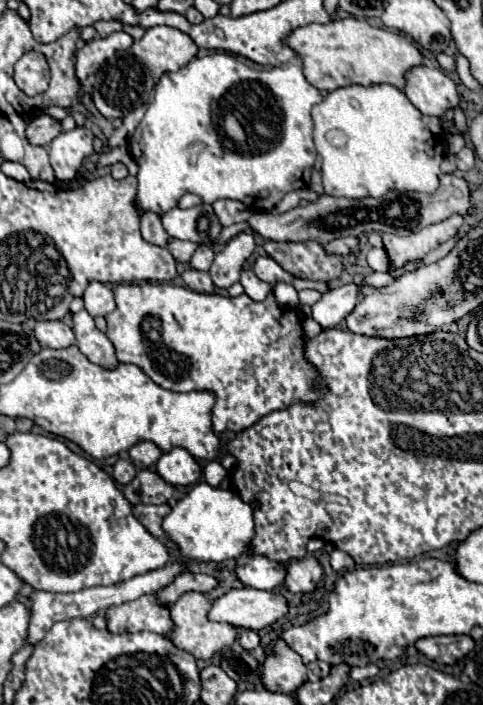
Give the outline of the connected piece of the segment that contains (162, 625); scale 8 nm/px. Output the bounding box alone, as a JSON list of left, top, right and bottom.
[106,595,172,635]

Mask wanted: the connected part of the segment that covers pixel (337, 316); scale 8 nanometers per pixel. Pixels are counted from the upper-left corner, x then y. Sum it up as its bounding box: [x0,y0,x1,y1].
[312,283,358,329]

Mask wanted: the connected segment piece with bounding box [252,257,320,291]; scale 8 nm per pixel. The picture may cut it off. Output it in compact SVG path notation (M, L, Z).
M258 257L252 271L256 273L258 279L266 281L266 283L272 283L276 285L278 281L286 281L286 283L292 283L298 291L300 289L306 289L306 287L320 287L320 283L314 283L314 281L306 281L306 279L296 279L292 277L288 271L284 271L272 257Z

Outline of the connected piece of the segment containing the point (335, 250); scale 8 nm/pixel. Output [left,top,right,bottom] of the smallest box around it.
[324,237,358,255]

